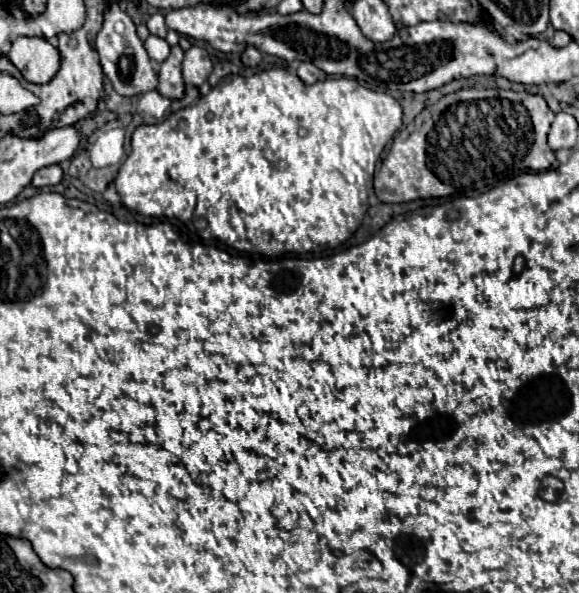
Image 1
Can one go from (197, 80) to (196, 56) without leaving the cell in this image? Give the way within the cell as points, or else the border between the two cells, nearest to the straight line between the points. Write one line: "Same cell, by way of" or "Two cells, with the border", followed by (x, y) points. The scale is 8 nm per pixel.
Same cell, by way of (195, 78)

